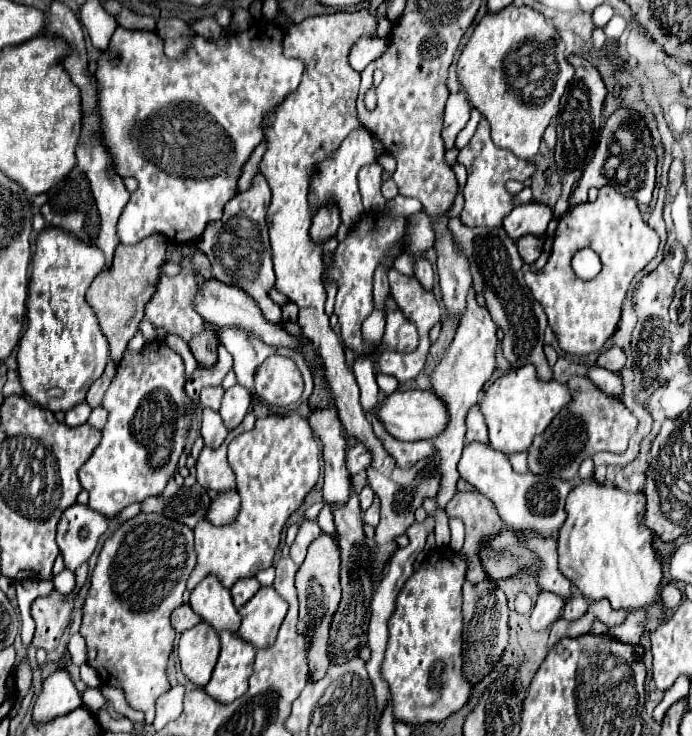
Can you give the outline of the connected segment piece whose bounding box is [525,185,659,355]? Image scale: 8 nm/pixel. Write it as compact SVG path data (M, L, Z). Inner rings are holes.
M611 185L599 189L595 203L577 205L559 219L547 265L539 273L525 273L525 283L541 303L563 351L589 355L605 347L617 329L621 303L633 277L655 257L657 247L659 235L641 219L637 201L625 197ZM583 247L591 247L603 263L601 273L591 281L581 281L571 269L573 253Z

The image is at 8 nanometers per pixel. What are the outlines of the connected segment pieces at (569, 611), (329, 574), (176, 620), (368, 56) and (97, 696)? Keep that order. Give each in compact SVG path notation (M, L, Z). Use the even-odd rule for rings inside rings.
M573 595L573 599L567 599L565 601L565 607L563 607L563 617L567 621L573 621L573 619L579 619L581 615L585 615L589 607L589 601L581 595Z
M319 535L307 549L307 557L297 571L295 587L299 591L301 609L299 609L299 627L305 629L311 637L311 651L309 651L309 675L311 681L319 681L329 667L327 657L327 631L329 619L333 617L339 601L341 601L341 587L339 587L339 545L331 535Z
M183 603L181 607L177 607L171 615L171 625L177 633L183 633L185 629L191 629L197 623L199 623L199 615L195 611L191 611L189 603Z
M363 37L353 47L353 51L349 55L349 65L355 71L363 71L373 59L379 59L383 55L385 47L387 47L387 39L369 39L369 37Z
M87 687L85 689L85 693L83 693L83 703L85 705L91 705L91 709L95 709L95 711L99 711L103 705L105 705L105 697L103 697L103 693L101 693L101 689L93 689L93 687Z

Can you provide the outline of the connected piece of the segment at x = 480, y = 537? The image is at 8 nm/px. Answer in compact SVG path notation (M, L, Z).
M471 491L471 493L455 493L455 497L447 503L445 509L449 517L457 517L465 523L463 553L471 561L465 577L471 583L489 579L479 553L483 543L493 541L503 529L501 517L497 515L497 511L493 511L493 503L489 503L489 499L485 499L485 495L481 495L479 491Z

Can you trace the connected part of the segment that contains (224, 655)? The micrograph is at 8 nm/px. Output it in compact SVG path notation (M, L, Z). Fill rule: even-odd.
M221 631L221 655L205 691L219 703L231 703L241 697L247 691L255 651L257 649L245 639L239 639L237 633Z

